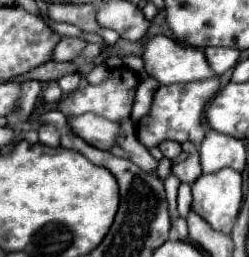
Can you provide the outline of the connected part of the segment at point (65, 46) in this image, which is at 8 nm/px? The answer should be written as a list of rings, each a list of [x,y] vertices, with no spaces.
[[[65,36],[57,44],[57,48],[53,52],[53,60],[57,60],[57,62],[69,62],[69,60],[77,58],[83,52],[85,46],[87,46],[87,40],[83,40],[83,38],[67,38]]]

